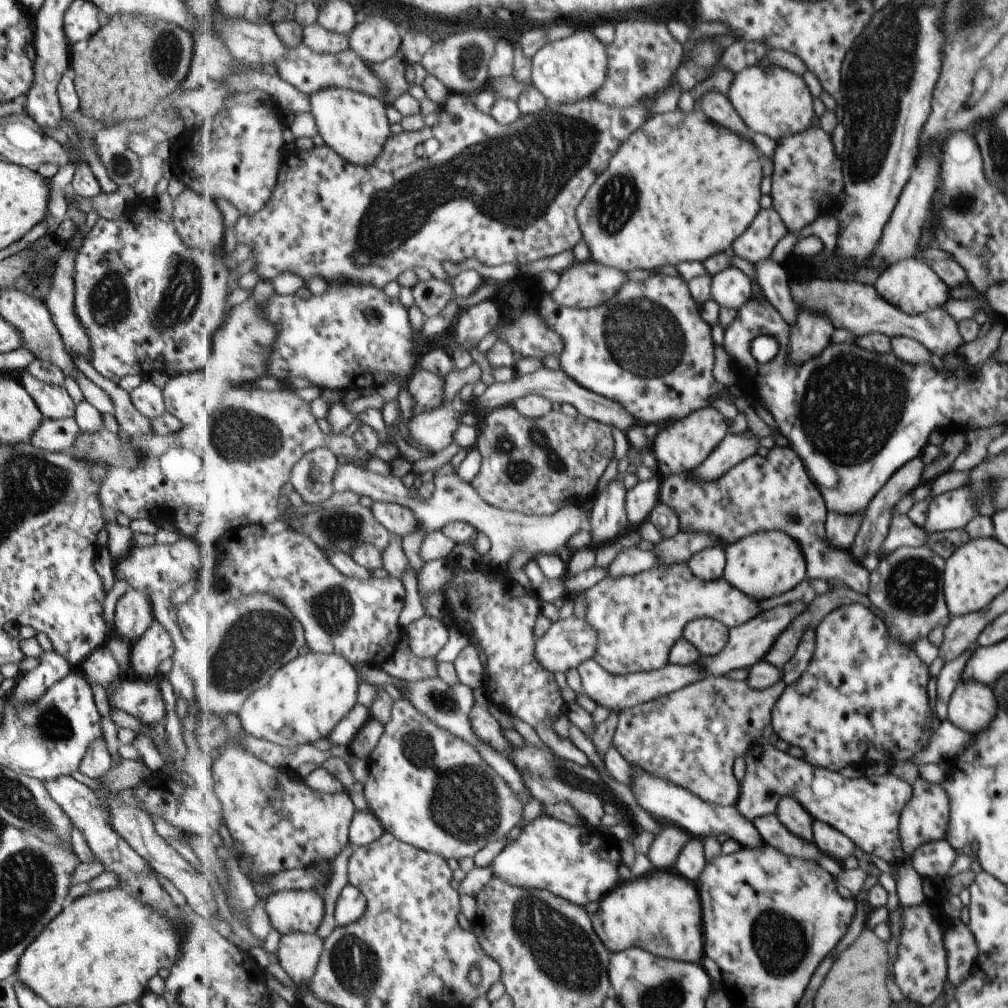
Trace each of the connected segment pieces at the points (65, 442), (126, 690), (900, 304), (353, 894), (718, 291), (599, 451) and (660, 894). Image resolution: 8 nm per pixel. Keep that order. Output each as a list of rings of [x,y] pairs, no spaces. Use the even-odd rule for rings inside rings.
[[[73,417],[59,420],[42,418],[38,430],[31,435],[29,443],[48,453],[65,453],[74,446],[79,432]]]
[[[138,678],[136,681],[116,680],[113,686],[112,694],[107,697],[109,706],[134,716],[144,725],[164,725],[165,702],[158,684]]]
[[[915,257],[889,265],[881,271],[872,285],[881,298],[909,315],[918,315],[941,307],[950,297],[948,285],[937,276],[936,272],[933,272],[927,263]]]
[[[350,882],[343,888],[335,906],[335,922],[344,927],[357,922],[367,910],[368,900],[361,889]]]
[[[729,267],[712,278],[712,300],[720,307],[741,308],[752,298],[751,278],[736,267]]]
[[[507,405],[492,410],[485,418],[485,427],[480,431],[480,438],[477,441],[476,447],[483,454],[483,470],[481,470],[481,478],[473,478],[473,482],[469,482],[471,486],[479,488],[479,494],[491,505],[498,509],[506,511],[519,511],[526,515],[552,515],[557,511],[560,511],[567,505],[581,507],[589,500],[594,501],[596,498],[597,486],[599,486],[599,480],[601,476],[605,474],[605,470],[609,468],[613,456],[615,456],[615,438],[613,438],[613,427],[611,425],[602,423],[597,419],[590,419],[585,415],[569,416],[562,410],[551,411],[547,416],[530,419],[524,417],[514,405]]]
[[[653,870],[629,886],[613,889],[600,900],[592,921],[611,953],[639,946],[658,957],[701,964],[705,934],[697,884],[669,872]]]

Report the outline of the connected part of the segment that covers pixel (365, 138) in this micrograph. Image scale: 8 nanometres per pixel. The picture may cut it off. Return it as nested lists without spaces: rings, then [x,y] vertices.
[[[329,87],[309,96],[320,136],[345,160],[362,167],[373,166],[382,155],[391,134],[387,104],[377,97],[337,87]]]

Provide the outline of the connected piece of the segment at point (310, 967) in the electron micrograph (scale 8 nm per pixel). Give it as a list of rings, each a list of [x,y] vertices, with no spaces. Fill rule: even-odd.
[[[292,932],[280,937],[277,958],[295,982],[298,993],[301,986],[309,986],[316,975],[325,939],[319,934]]]

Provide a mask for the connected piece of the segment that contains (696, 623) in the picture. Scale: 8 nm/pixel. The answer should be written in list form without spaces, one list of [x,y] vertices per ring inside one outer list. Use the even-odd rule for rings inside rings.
[[[707,617],[695,619],[684,630],[684,637],[699,649],[701,655],[719,655],[728,646],[730,636],[728,625]]]

